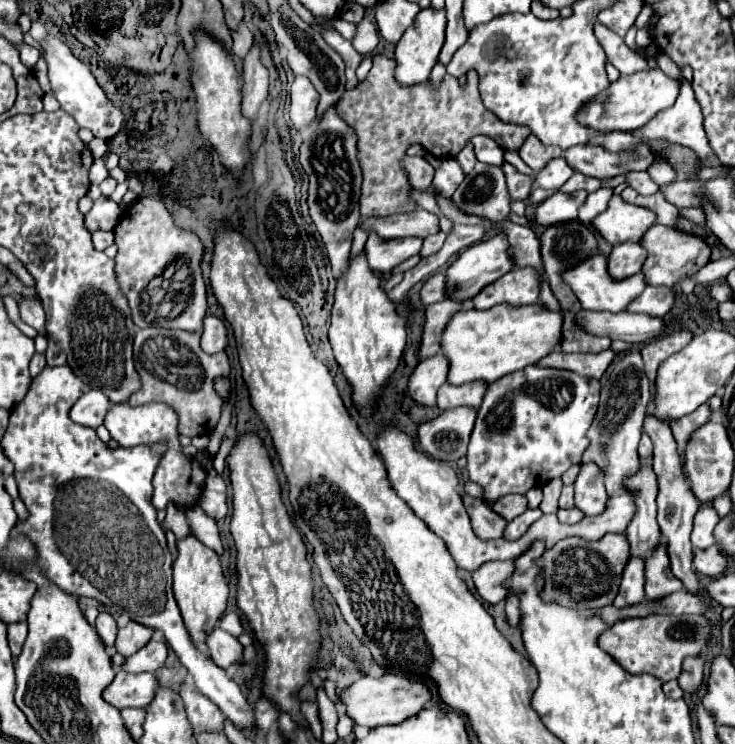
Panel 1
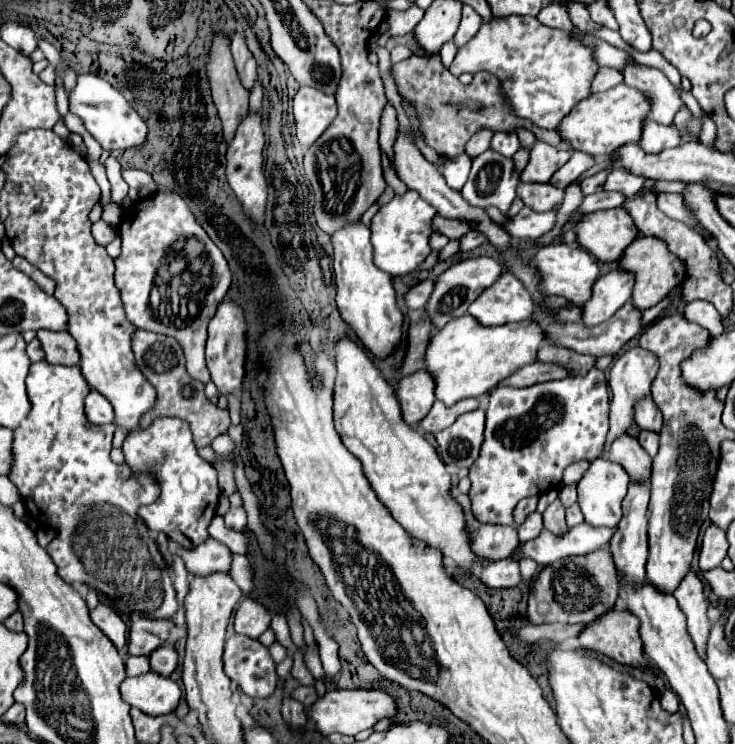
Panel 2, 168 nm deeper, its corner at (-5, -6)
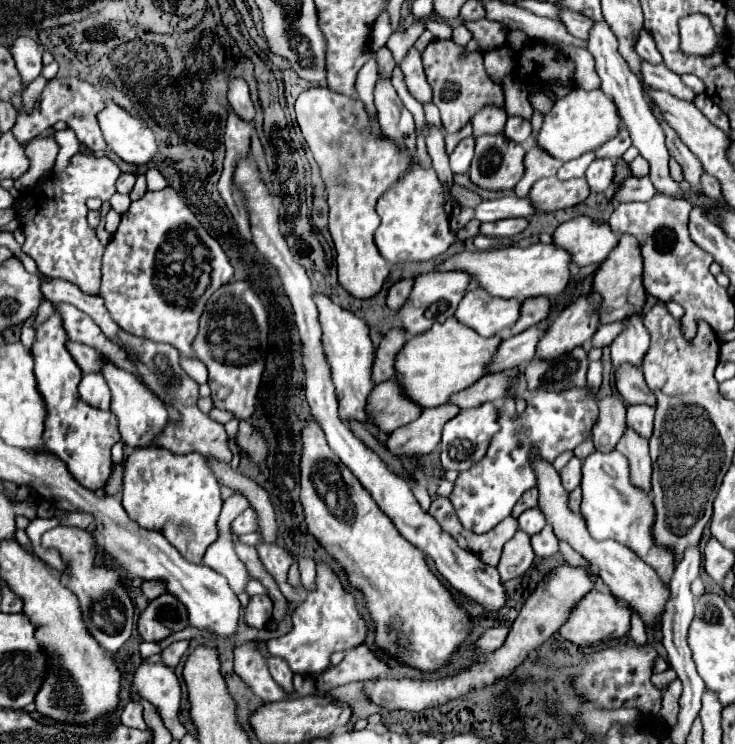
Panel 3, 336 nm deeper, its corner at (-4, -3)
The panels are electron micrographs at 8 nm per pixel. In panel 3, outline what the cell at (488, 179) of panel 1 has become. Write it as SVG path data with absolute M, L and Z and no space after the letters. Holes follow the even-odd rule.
M504 134L480 136L476 140L476 154L470 166L470 180L474 186L490 192L512 190L522 176L524 176L524 148L520 144L512 144L512 140L508 140Z

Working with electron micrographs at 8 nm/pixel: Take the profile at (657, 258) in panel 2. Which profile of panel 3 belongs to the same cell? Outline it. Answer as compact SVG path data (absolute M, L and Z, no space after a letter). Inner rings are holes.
M624 234L618 242L618 246L610 252L610 256L602 262L600 270L594 274L592 290L602 294L602 306L600 306L600 322L620 322L626 320L638 312L642 312L648 292L644 288L644 260L640 252L640 244L636 238Z

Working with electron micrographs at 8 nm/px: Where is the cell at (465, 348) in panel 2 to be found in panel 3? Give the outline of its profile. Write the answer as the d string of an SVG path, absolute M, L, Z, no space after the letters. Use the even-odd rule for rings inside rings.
M452 316L444 324L436 322L428 332L408 338L396 360L396 378L406 388L406 394L416 398L422 408L444 406L452 394L490 374L488 366L502 340L502 336L478 336L472 328Z

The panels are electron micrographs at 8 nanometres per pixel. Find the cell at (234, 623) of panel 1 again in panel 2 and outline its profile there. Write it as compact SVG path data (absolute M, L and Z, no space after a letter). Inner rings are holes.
M245 597L235 613L235 631L243 633L251 639L257 639L263 631L269 629L271 613L259 601Z

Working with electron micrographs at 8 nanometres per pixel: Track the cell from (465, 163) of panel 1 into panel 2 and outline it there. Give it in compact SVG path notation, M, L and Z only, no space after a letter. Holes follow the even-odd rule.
M477 131L477 133L469 139L465 151L467 151L471 157L483 153L485 149L489 149L489 139L491 139L491 137L493 137L491 131Z

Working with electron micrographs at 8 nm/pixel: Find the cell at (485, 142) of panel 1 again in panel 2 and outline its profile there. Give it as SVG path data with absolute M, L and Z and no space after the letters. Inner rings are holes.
M495 133L493 135L493 141L491 141L491 149L495 149L495 151L499 151L499 153L503 153L503 155L507 155L507 157L513 157L515 153L517 153L517 149L521 147L521 143L519 143L519 137L517 137L517 133Z

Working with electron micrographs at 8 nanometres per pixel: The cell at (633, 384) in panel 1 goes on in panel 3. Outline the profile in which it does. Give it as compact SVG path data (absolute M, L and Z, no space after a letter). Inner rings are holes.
M634 314L624 322L626 322L626 330L610 344L614 370L618 370L622 364L642 366L644 356L650 348L650 336L642 324L640 314Z

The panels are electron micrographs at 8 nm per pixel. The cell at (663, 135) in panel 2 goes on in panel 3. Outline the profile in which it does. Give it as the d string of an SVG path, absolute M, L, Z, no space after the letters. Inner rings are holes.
M604 20L592 24L590 34L588 34L588 50L592 52L592 56L596 60L596 72L598 72L600 80L602 80L602 90L616 102L618 112L620 112L620 118L622 118L624 126L630 132L632 144L640 150L640 156L644 156L650 162L650 180L652 180L652 184L662 194L678 196L680 194L678 182L674 182L670 178L670 172L668 172L668 148L666 148L664 128L658 122L658 118L654 116L648 100L644 98L642 84L640 84L638 76L628 68L626 60L620 56L616 34L612 32L612 28Z

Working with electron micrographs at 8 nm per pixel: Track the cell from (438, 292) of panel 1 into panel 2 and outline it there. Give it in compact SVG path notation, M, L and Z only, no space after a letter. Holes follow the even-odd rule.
M425 279L417 285L413 285L407 293L405 293L405 303L409 309L423 309L429 301L429 295L433 291L433 281Z

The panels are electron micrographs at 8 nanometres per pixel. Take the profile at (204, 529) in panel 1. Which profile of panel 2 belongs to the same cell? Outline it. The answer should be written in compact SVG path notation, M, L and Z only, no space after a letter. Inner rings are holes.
M233 555L233 569L231 569L231 579L241 587L243 593L251 593L255 589L253 585L253 567L249 565L249 559L245 555Z

